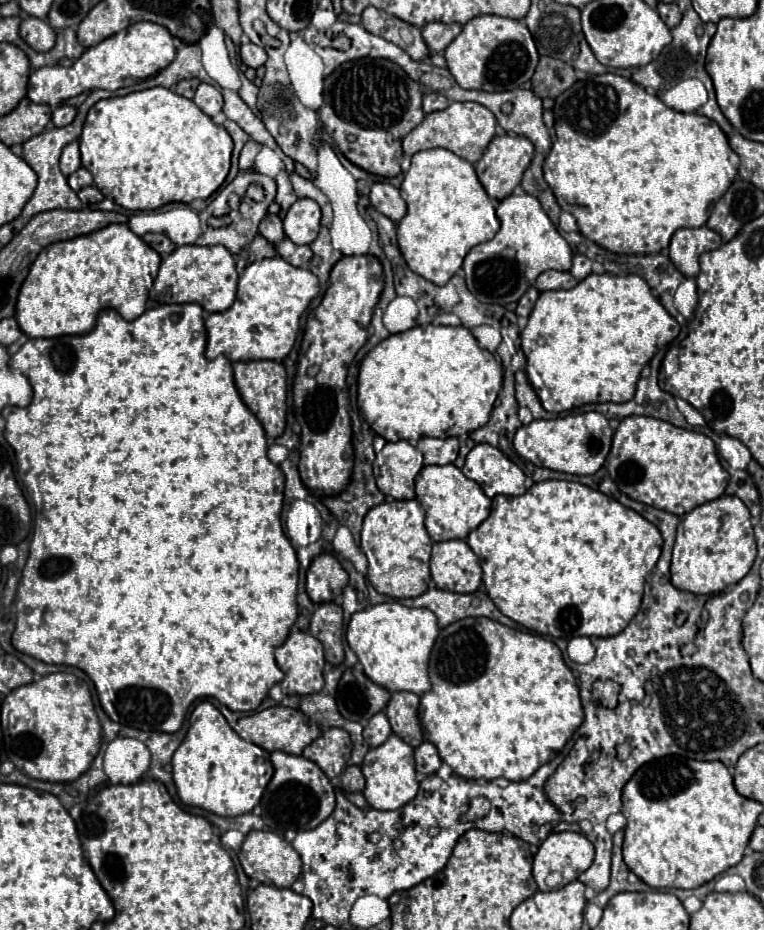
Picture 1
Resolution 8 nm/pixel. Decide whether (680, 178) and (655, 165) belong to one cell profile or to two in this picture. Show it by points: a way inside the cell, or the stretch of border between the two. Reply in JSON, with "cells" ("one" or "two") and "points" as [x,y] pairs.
{"cells":"one","points":[[681,171]]}

